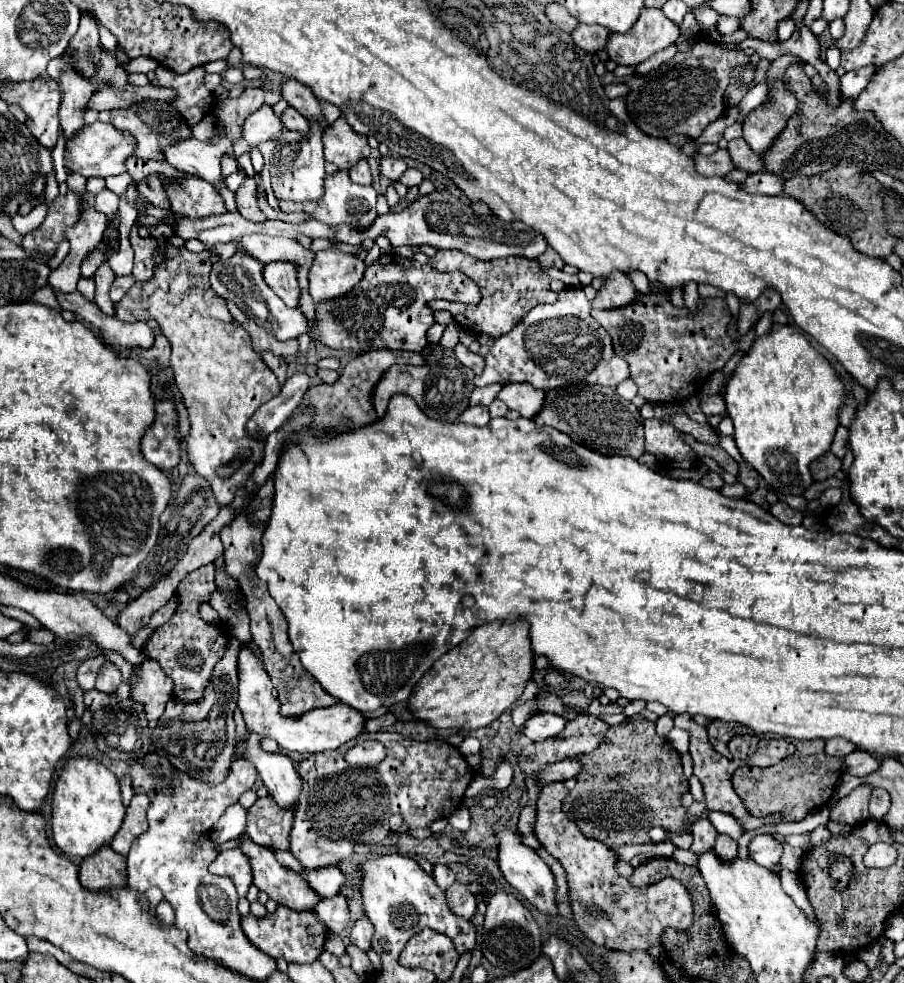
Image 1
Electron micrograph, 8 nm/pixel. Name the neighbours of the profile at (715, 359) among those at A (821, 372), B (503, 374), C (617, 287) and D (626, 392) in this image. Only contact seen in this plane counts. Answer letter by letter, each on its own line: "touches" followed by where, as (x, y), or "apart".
A: touches (751, 344)
B: touches (611, 342)
C: touches (617, 306)
D: touches (635, 384)

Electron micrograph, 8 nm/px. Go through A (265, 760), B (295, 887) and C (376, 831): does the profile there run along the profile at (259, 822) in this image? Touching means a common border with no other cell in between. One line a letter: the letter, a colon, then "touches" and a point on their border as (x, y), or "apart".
A: touches (280, 806)
B: touches (257, 842)
C: touches (290, 832)

